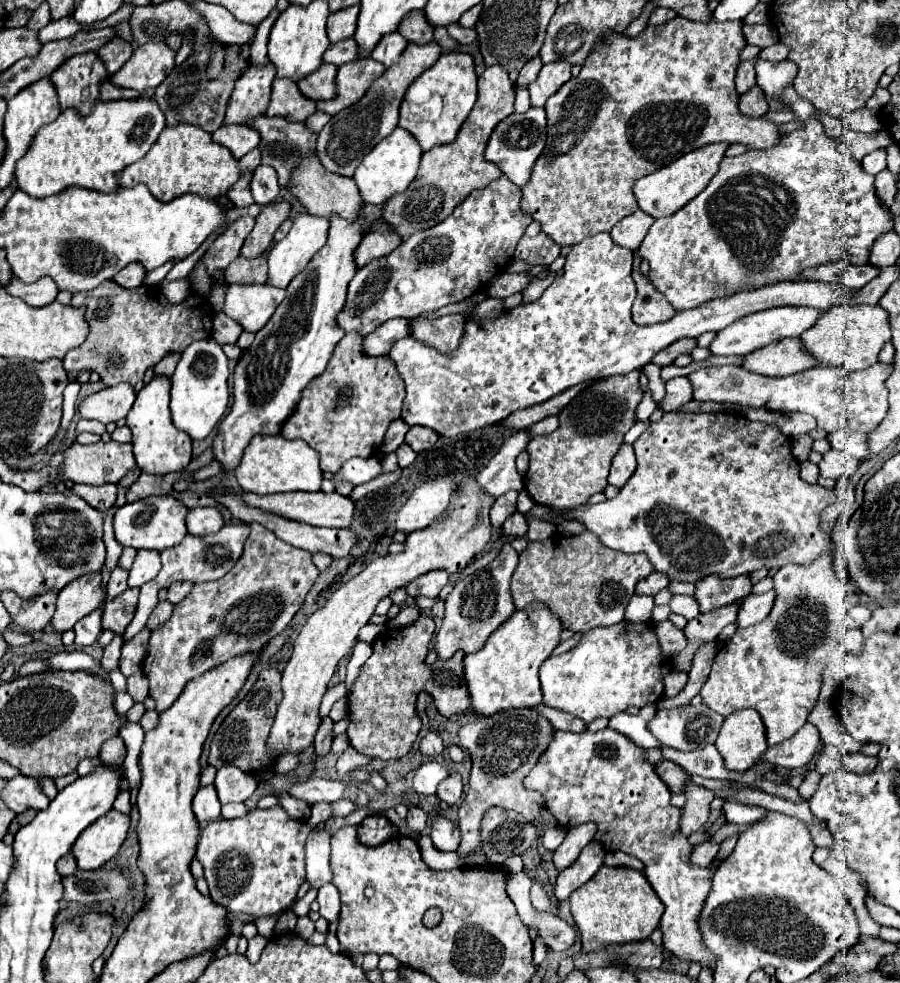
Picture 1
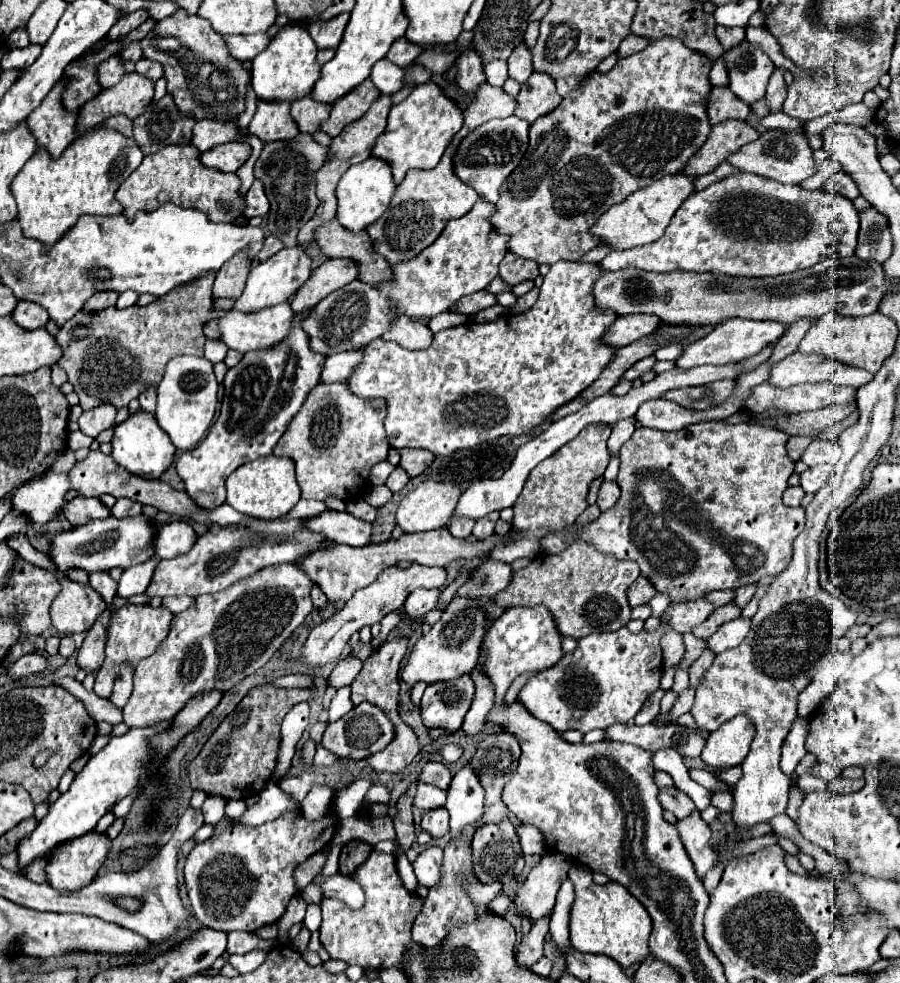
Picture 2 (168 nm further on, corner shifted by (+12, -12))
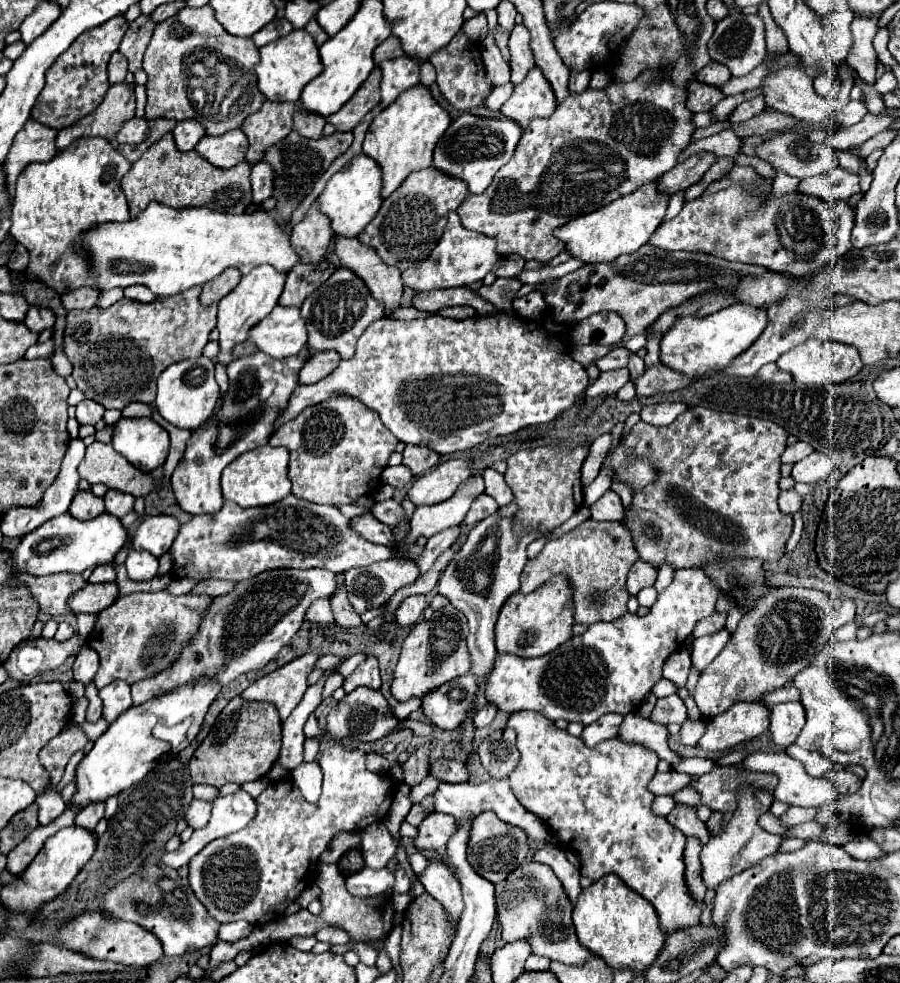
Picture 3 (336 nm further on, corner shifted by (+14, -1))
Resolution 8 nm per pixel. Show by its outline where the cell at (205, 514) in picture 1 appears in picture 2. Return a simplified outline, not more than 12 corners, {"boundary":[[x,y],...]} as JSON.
{"boundary":[[170,521],[154,535],[154,557],[172,559],[192,549],[188,521]]}

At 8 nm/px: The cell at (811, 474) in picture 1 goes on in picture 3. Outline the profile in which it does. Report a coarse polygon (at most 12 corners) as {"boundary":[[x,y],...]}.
{"boundary":[[794,488],[780,492],[778,504],[786,514],[796,514],[802,498]]}

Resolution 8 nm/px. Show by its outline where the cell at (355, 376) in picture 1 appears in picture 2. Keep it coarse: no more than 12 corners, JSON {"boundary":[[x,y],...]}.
{"boundary":[[318,383],[274,455],[350,501],[388,457],[384,401]]}

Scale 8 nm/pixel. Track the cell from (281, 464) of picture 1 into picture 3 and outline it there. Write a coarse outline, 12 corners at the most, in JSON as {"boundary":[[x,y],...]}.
{"boundary":[[270,444],[222,472],[224,500],[242,508],[284,500],[288,452]]}

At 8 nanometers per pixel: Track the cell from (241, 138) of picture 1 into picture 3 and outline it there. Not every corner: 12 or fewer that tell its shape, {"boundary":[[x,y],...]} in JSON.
{"boundary":[[246,134],[204,136],[196,152],[218,168],[246,160]]}

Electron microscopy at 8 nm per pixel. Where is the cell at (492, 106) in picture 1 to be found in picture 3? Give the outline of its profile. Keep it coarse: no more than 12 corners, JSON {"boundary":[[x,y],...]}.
{"boundary":[[434,166],[410,172],[358,238],[406,270],[470,196]]}

